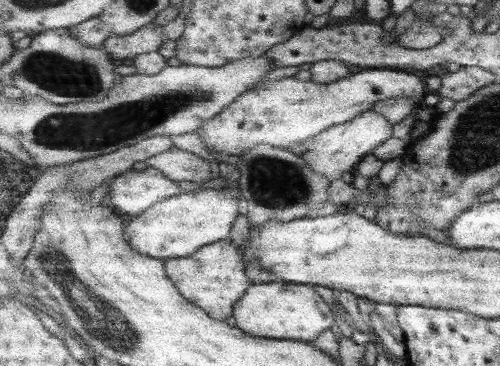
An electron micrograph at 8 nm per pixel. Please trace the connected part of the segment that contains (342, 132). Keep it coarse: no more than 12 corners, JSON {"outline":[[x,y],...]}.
{"outline":[[378,110],[334,126],[303,158],[332,181],[349,178],[395,126]]}

